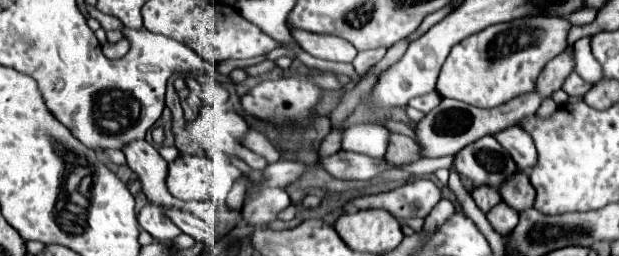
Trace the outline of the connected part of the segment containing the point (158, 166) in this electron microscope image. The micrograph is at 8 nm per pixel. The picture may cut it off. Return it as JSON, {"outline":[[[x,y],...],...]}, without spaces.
{"outline":[[[145,139],[141,141],[131,141],[123,149],[127,157],[127,165],[137,173],[141,179],[143,191],[149,201],[167,205],[167,207],[177,207],[177,209],[187,209],[195,215],[199,215],[199,205],[197,203],[183,203],[175,199],[165,185],[165,173],[167,173],[167,161],[149,145]]]}

